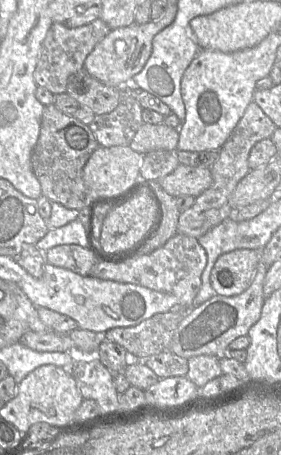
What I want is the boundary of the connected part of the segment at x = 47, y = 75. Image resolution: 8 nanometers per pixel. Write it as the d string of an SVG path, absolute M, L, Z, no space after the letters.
M99 18L76 28L68 28L62 24L53 23L42 42L33 73L36 85L46 88L54 95L66 93L68 77L84 67L86 57L110 30L110 27Z

